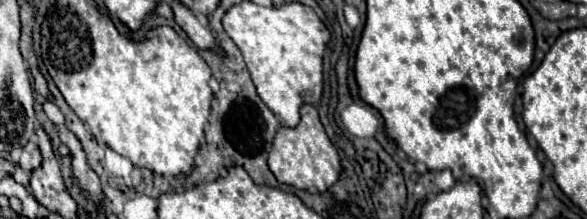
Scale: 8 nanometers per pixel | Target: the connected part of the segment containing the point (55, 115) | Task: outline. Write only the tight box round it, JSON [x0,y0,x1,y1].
[42,100,64,126]

